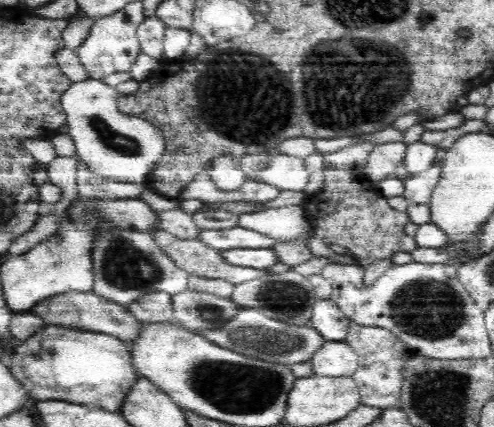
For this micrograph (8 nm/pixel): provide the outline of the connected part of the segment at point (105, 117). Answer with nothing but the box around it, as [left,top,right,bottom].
[61,79,164,184]

